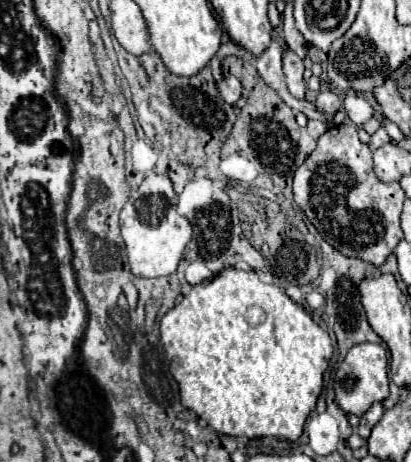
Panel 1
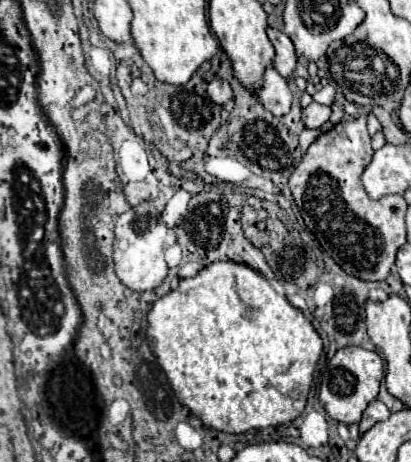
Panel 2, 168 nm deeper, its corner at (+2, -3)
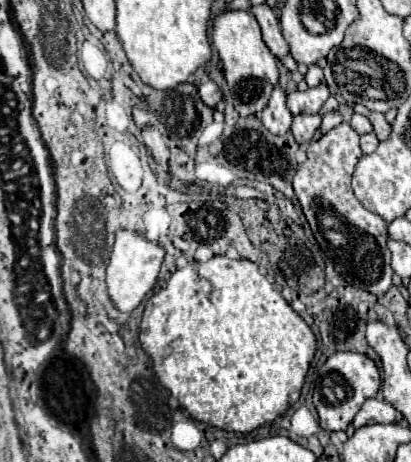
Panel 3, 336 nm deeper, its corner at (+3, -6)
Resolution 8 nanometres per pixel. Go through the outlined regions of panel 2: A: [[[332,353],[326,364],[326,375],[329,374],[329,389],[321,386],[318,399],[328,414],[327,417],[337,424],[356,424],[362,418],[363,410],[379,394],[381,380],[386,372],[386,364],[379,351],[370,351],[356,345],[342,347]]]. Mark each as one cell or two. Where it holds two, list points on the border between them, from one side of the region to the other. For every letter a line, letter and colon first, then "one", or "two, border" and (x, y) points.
A: one

